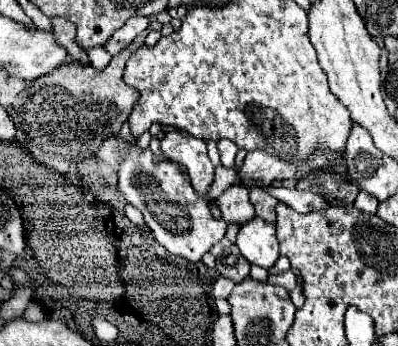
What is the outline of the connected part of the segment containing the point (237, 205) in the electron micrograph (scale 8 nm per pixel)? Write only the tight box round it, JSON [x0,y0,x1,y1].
[217,185,255,225]

